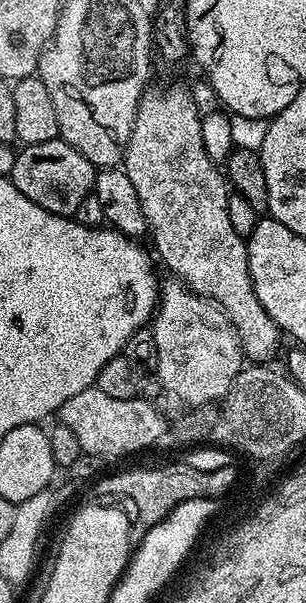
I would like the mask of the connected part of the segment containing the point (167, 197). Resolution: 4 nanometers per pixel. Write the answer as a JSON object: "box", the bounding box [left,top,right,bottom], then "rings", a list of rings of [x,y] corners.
{"box":[122,87,282,361],"rings":[[[164,87],[161,91],[145,90],[144,95],[140,98],[138,113],[134,117],[134,129],[130,133],[128,147],[124,150],[124,162],[122,170],[126,177],[130,177],[130,185],[138,193],[138,201],[142,201],[142,213],[144,219],[148,222],[147,234],[152,235],[152,243],[156,246],[156,251],[160,254],[160,259],[173,271],[175,278],[183,282],[184,286],[195,291],[197,295],[213,302],[228,317],[229,324],[236,335],[240,338],[240,349],[245,356],[252,361],[272,361],[276,355],[276,350],[280,347],[282,332],[280,326],[273,321],[270,313],[262,309],[258,301],[258,293],[254,293],[254,285],[250,277],[250,265],[248,264],[248,244],[245,236],[234,233],[234,225],[230,225],[230,213],[228,212],[228,196],[230,194],[230,184],[222,174],[221,168],[206,153],[206,145],[202,145],[202,112],[200,106],[194,101],[191,90],[184,87]]]}

